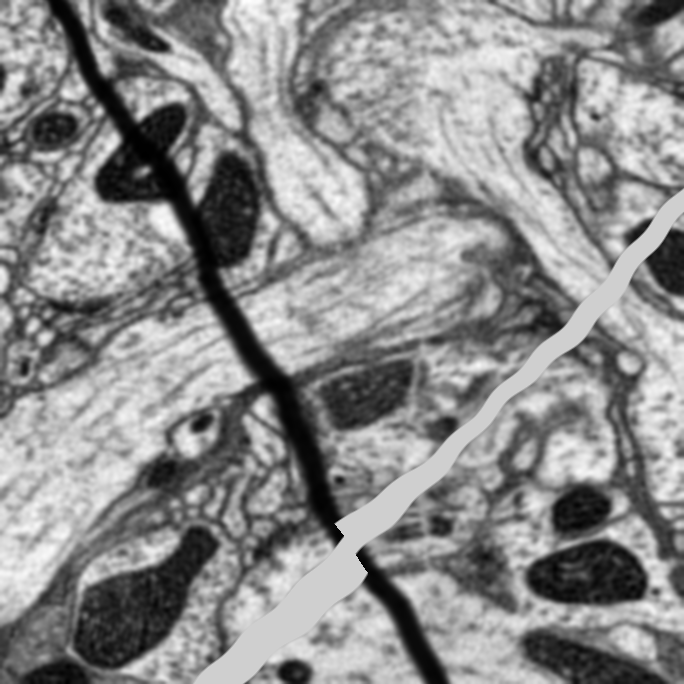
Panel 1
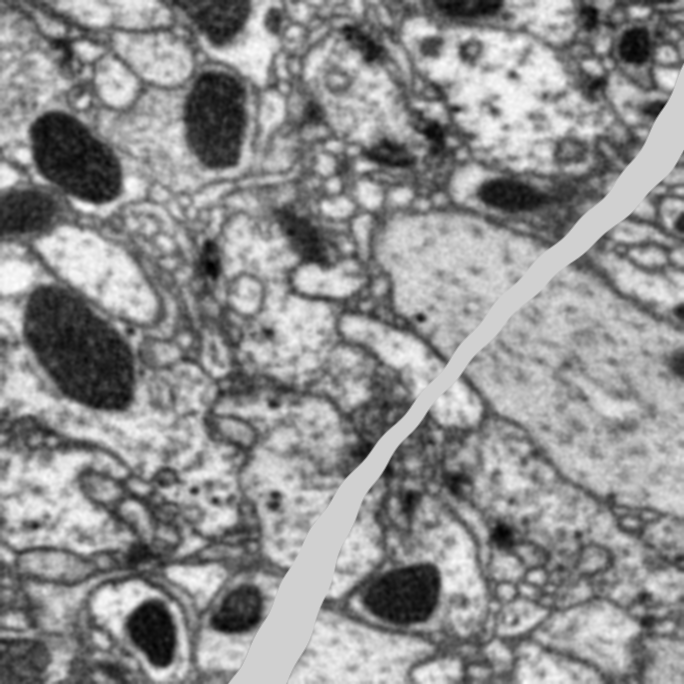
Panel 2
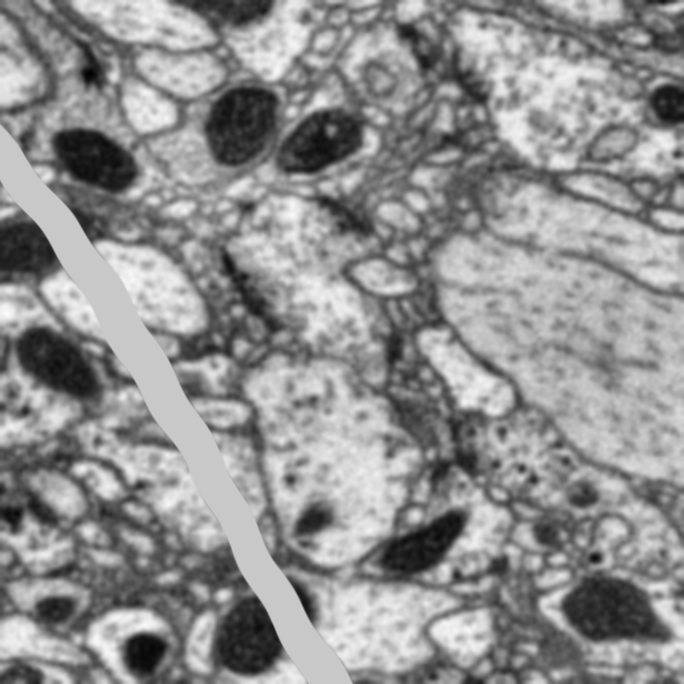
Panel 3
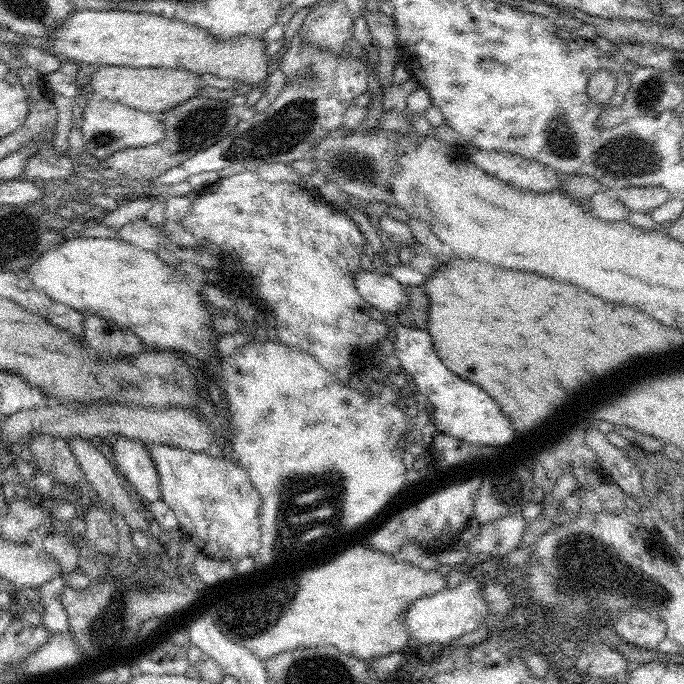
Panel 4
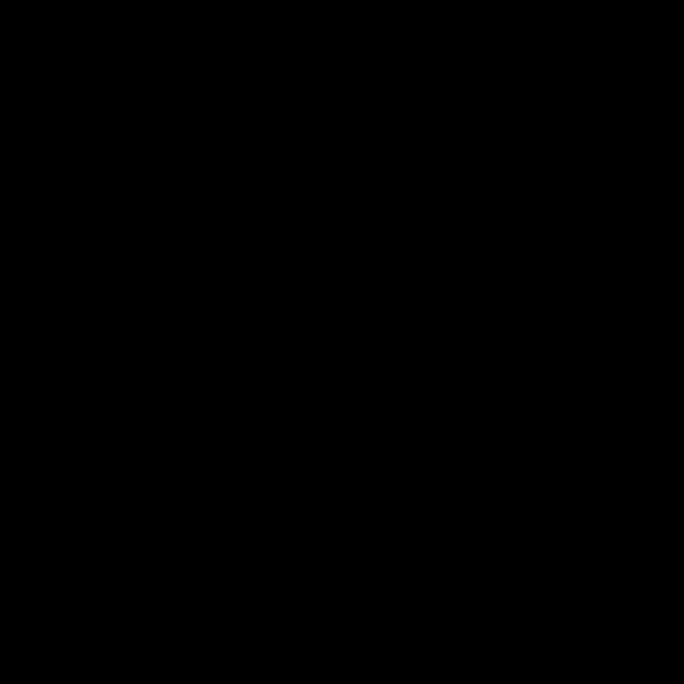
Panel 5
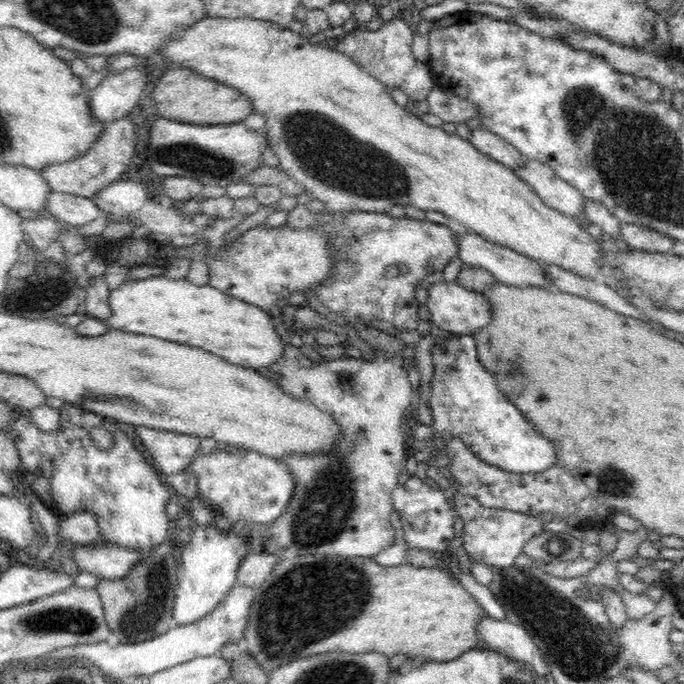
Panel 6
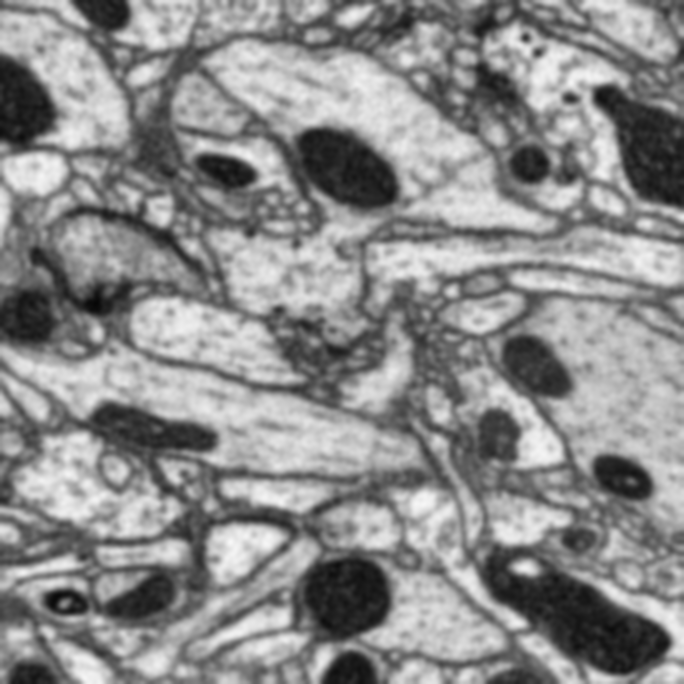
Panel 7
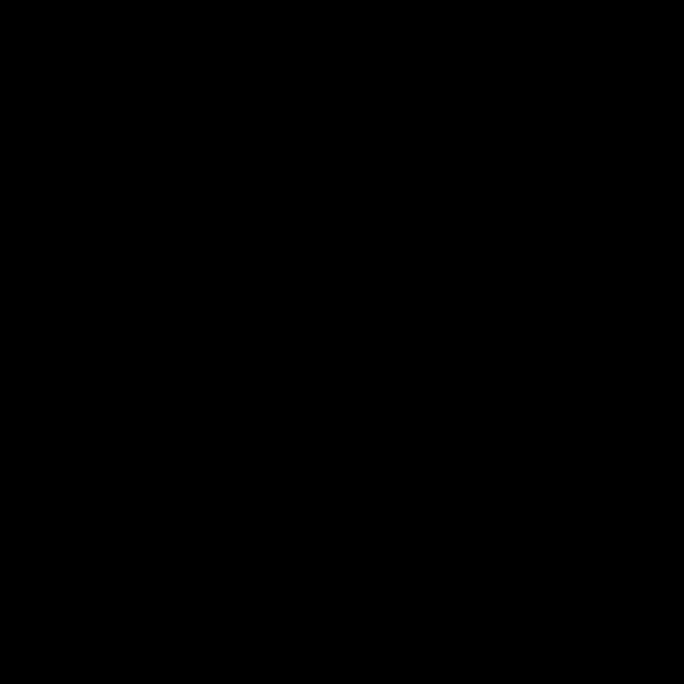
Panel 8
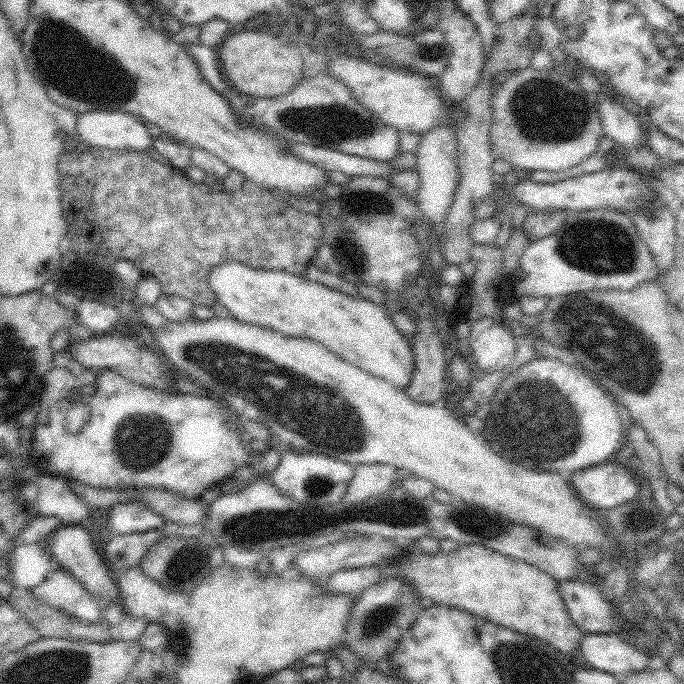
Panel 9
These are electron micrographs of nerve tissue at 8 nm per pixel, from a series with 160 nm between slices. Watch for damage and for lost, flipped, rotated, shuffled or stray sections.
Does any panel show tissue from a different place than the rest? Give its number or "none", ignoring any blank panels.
1

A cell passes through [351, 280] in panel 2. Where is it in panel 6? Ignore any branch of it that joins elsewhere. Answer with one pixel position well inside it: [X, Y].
[453, 308]

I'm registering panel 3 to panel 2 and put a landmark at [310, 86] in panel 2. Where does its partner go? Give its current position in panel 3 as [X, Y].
[350, 86]

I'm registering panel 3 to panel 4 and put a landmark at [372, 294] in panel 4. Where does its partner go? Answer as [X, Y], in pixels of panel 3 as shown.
[400, 288]

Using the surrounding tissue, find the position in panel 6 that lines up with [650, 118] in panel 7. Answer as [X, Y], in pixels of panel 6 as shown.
[634, 118]

